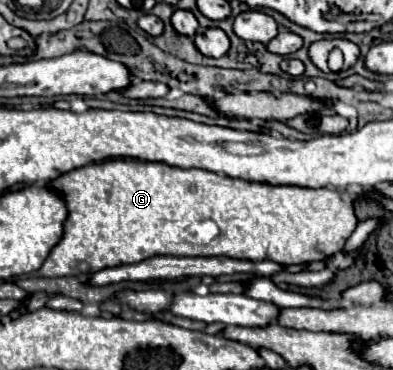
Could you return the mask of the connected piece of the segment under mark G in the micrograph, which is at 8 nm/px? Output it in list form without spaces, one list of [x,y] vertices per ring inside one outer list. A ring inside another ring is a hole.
[[[109,159],[73,169],[51,185],[65,195],[69,219],[63,239],[37,271],[43,277],[89,275],[155,255],[223,255],[299,265],[337,253],[357,227],[353,203],[335,189],[255,183],[203,169],[179,169],[167,163]],[[205,219],[219,223],[219,235],[201,245],[193,239],[193,225]]]

